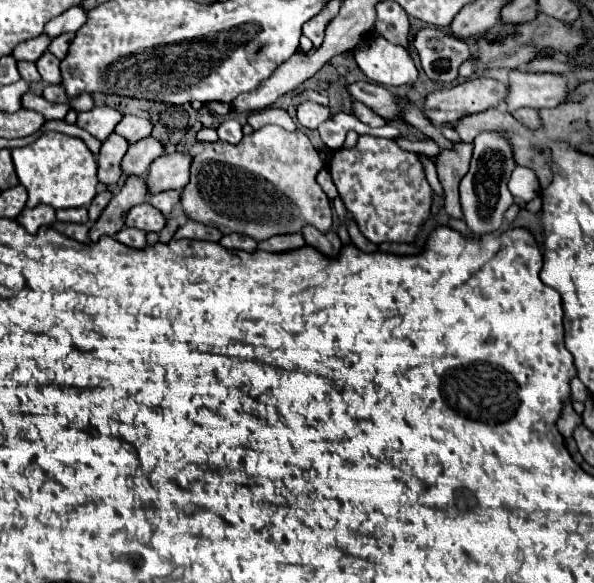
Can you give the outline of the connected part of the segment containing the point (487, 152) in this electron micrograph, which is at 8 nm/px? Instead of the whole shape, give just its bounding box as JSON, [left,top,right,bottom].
[459,132,517,238]

